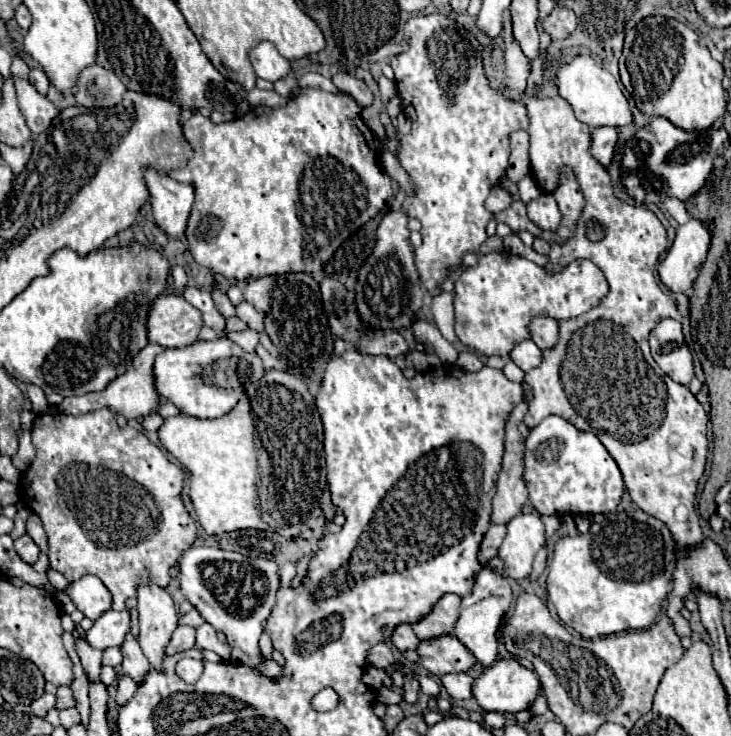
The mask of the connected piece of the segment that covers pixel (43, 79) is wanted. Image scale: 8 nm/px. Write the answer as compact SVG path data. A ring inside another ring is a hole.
M33 68L33 70L31 70L29 82L37 88L39 94L43 94L43 96L47 94L47 90L49 90L49 80L47 80L47 76L45 76L45 72L43 72L41 68Z

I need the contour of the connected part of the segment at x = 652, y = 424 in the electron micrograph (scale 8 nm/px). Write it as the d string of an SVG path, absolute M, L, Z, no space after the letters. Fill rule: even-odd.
M523 96L523 104L529 116L529 128L527 128L527 132L531 134L529 156L531 156L531 168L537 184L545 192L553 192L559 184L557 180L559 168L571 166L577 172L581 190L585 194L585 208L579 216L575 232L565 242L551 242L549 264L545 268L549 272L557 272L577 258L587 258L603 270L609 282L609 294L603 298L601 306L577 318L559 320L557 346L551 350L543 350L543 364L535 370L525 372L523 382L531 386L533 398L529 400L529 410L523 422L529 428L535 428L543 418L555 414L569 420L579 430L593 432L617 462L631 500L643 512L659 518L669 526L679 550L695 548L703 544L703 532L695 512L695 494L697 494L697 482L705 472L705 460L709 452L707 446L709 418L687 386L673 382L669 376L661 372L661 368L651 358L649 344L647 344L649 332L657 326L661 318L671 316L675 320L681 320L681 312L675 298L671 298L671 294L661 288L655 276L659 256L667 250L667 232L659 222L659 218L647 206L631 206L615 196L609 172L605 170L603 164L599 164L593 158L589 150L591 128L575 118L575 112L571 110L569 102L565 102L563 98ZM591 218L601 222L607 230L605 238L599 242L591 242L585 236L585 222Z

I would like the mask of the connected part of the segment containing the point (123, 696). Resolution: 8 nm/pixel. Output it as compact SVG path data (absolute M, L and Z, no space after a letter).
M119 676L119 686L117 686L117 696L115 696L115 700L117 700L117 704L119 706L123 706L123 704L127 704L131 698L133 698L133 694L135 694L135 690L137 690L137 686L135 686L135 682L129 678L129 676Z

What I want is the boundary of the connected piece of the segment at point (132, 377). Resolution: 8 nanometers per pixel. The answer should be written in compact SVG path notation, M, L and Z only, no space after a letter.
M149 344L145 346L131 362L131 366L127 368L125 374L121 374L119 378L115 378L103 392L93 392L93 394L85 394L85 396L69 396L65 398L57 408L63 414L73 414L73 416L81 416L87 412L93 412L97 408L109 408L113 414L123 414L125 418L143 418L151 412L157 410L159 406L159 394L155 394L155 376L153 376L153 362L157 358L157 354L161 354L165 348L157 346L157 344Z

